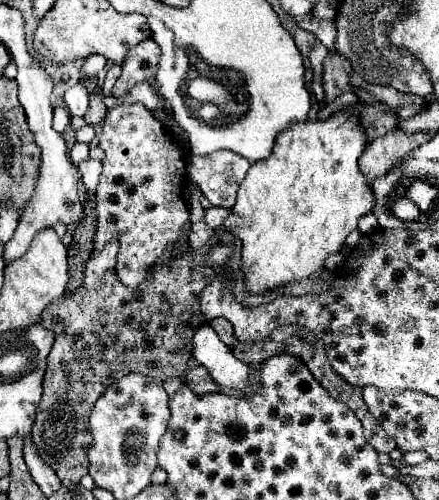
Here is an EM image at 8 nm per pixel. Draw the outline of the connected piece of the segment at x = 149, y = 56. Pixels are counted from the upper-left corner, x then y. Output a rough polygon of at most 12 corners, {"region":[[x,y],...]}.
{"region":[[152,39],[132,47],[114,97],[156,73],[160,47]]}

